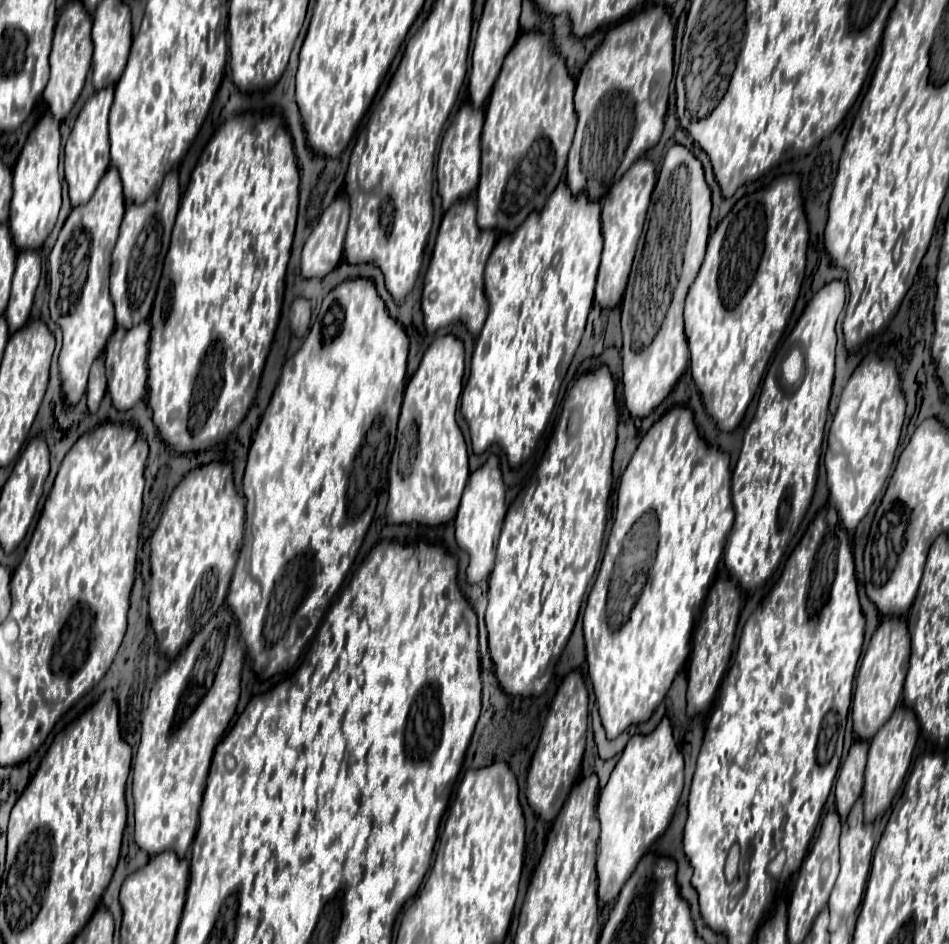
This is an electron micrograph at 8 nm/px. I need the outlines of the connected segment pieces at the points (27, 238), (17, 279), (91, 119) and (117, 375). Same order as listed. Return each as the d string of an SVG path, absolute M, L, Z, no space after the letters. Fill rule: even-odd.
M47 111L31 129L27 143L13 167L13 199L9 229L17 249L41 249L43 241L47 239L57 221L61 207L59 149L61 149L59 121L55 121L55 117L51 117L51 113Z
M19 253L17 263L15 263L11 301L5 309L5 319L7 319L11 333L15 333L19 327L23 327L29 319L39 275L41 275L39 253Z
M103 87L95 91L81 107L71 135L65 145L65 179L69 183L71 205L83 205L91 199L99 179L109 167L109 135L107 135L107 115L113 103L113 87Z
M141 321L135 329L121 331L115 337L111 335L105 347L105 367L107 367L107 391L113 399L113 407L119 411L131 409L147 391L147 353L149 353L149 321Z

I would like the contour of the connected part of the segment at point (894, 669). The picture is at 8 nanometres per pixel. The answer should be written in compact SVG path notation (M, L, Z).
M887 617L873 633L855 679L851 715L853 715L853 731L859 735L859 739L869 741L877 733L877 729L891 717L903 691L903 681L907 675L905 661L909 663L907 623L903 617Z

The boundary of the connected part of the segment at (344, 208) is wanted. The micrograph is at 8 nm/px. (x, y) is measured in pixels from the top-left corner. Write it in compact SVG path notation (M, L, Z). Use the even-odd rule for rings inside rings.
M339 193L319 215L301 253L303 277L325 277L343 259L343 239L349 219L349 201Z

